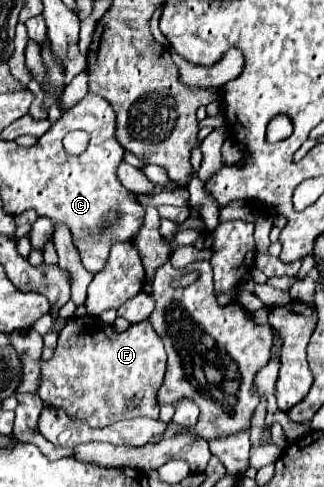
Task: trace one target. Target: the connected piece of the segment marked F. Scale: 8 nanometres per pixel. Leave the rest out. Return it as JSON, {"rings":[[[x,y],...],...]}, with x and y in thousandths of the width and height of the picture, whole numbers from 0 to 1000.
{"rings":[[[293,649],[219,653],[207,669],[182,682],[182,706],[170,715],[164,735],[127,737],[120,743],[127,780],[120,780],[114,809],[139,830],[194,838],[213,858],[256,862],[281,879],[318,879],[367,862],[423,858],[423,854],[491,858],[485,801],[509,768],[509,743],[515,731],[497,694],[478,686],[478,678],[454,657],[429,665],[404,665],[386,682],[355,682],[349,669],[312,661],[312,653]]]}

